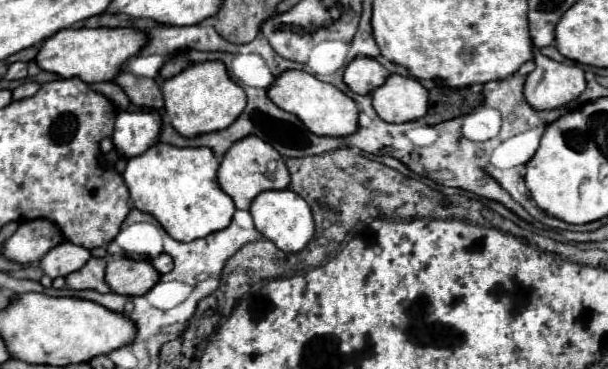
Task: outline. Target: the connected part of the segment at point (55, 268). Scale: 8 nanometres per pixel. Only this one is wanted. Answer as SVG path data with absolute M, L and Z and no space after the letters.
M65 240L63 244L59 244L51 252L47 252L43 256L43 260L39 262L39 266L43 268L43 272L49 278L57 278L57 276L67 276L67 274L83 268L89 258L91 258L89 250L79 248Z

